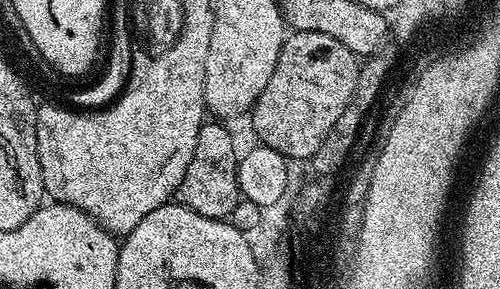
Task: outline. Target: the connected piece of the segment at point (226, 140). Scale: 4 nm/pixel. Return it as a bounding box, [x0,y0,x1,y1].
[174,122,242,220]

